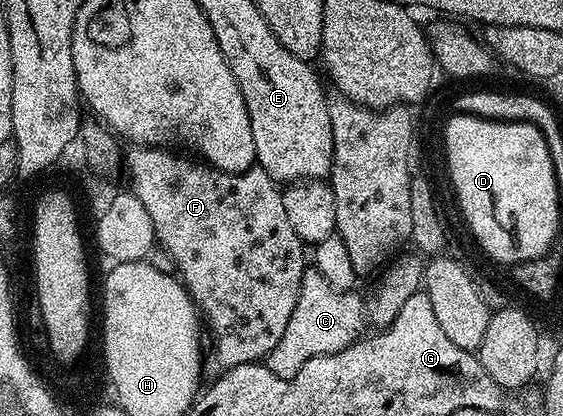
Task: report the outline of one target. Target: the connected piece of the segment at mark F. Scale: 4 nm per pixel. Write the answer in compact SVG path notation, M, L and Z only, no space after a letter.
M134 144L129 149L124 154L124 170L126 166L130 173L129 189L144 204L155 226L157 245L170 253L177 277L194 299L205 325L210 325L205 369L219 376L240 364L262 362L280 344L280 336L288 328L296 296L300 296L302 274L308 269L307 251L302 251L304 243L284 212L279 183L257 164L233 174L193 157L181 158L181 153L170 148Z

